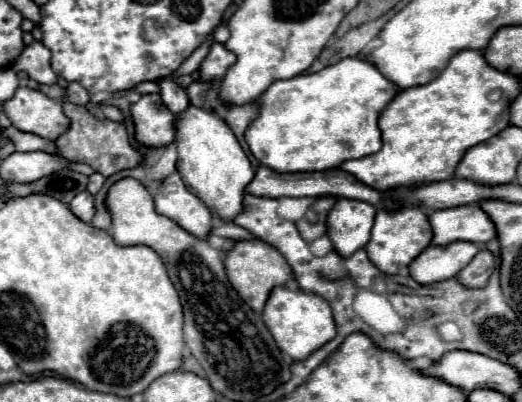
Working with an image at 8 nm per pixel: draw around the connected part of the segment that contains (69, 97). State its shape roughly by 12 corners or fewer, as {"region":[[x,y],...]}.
{"region":[[79,82],[67,86],[63,102],[87,106],[89,94]]}

